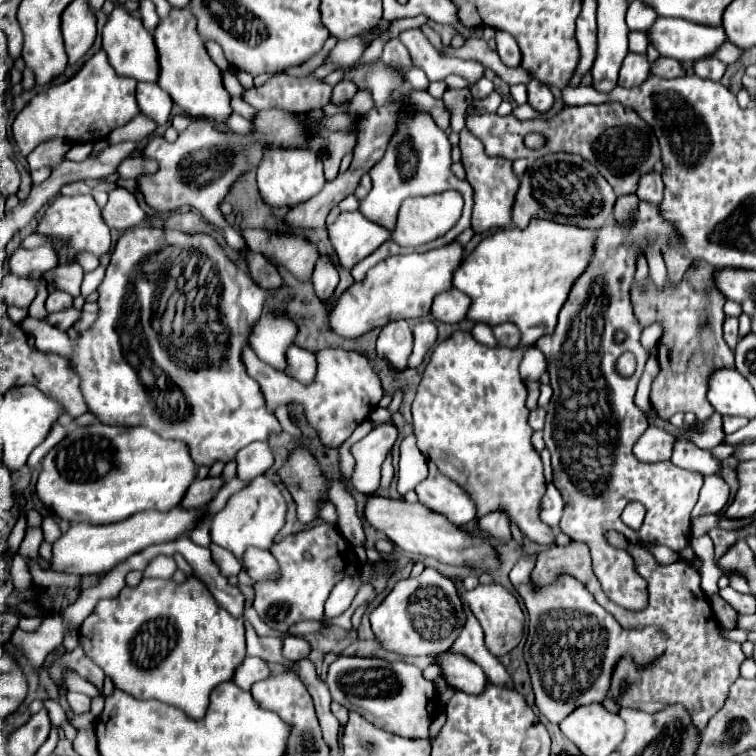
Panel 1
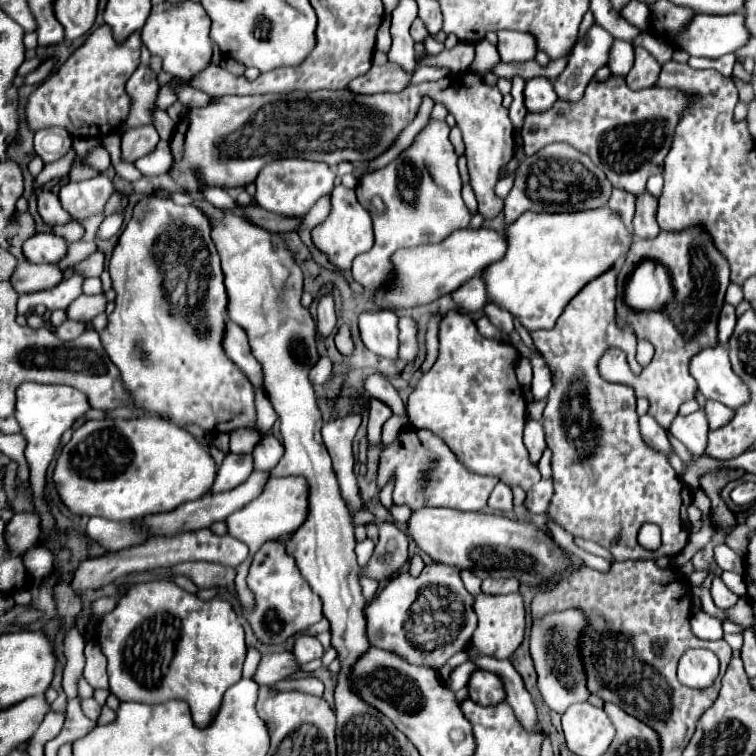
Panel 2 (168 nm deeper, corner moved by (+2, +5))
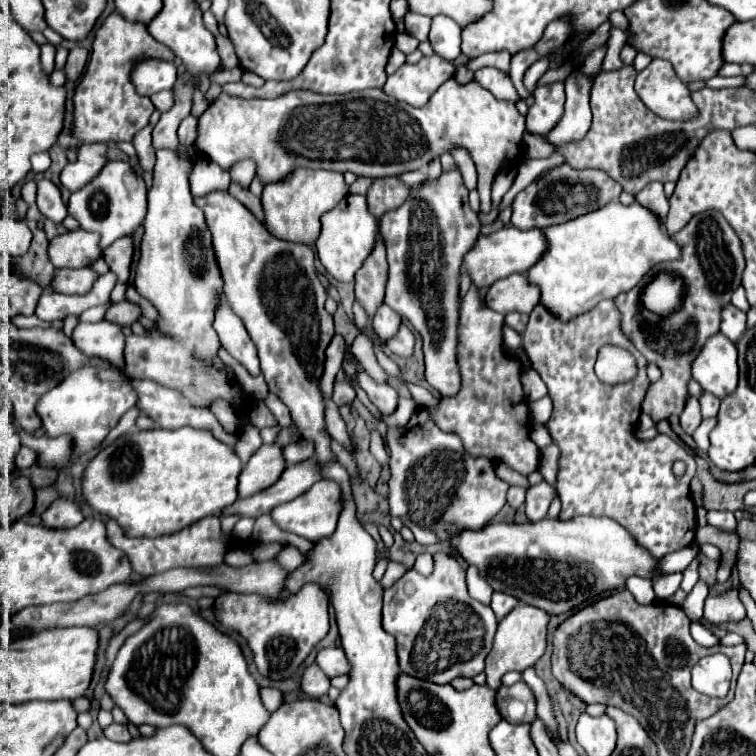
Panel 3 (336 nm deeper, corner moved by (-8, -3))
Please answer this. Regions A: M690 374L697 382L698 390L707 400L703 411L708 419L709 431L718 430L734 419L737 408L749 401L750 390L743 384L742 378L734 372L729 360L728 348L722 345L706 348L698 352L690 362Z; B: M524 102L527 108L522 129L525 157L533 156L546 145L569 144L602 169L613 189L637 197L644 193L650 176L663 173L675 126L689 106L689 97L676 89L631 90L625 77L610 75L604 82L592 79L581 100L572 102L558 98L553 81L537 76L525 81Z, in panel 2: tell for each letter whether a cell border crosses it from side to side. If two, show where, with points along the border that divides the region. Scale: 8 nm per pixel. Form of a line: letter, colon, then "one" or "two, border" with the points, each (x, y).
A: two, border (707, 400), (714, 399), (735, 410)
B: two, border (559, 99), (543, 111), (527, 112)

